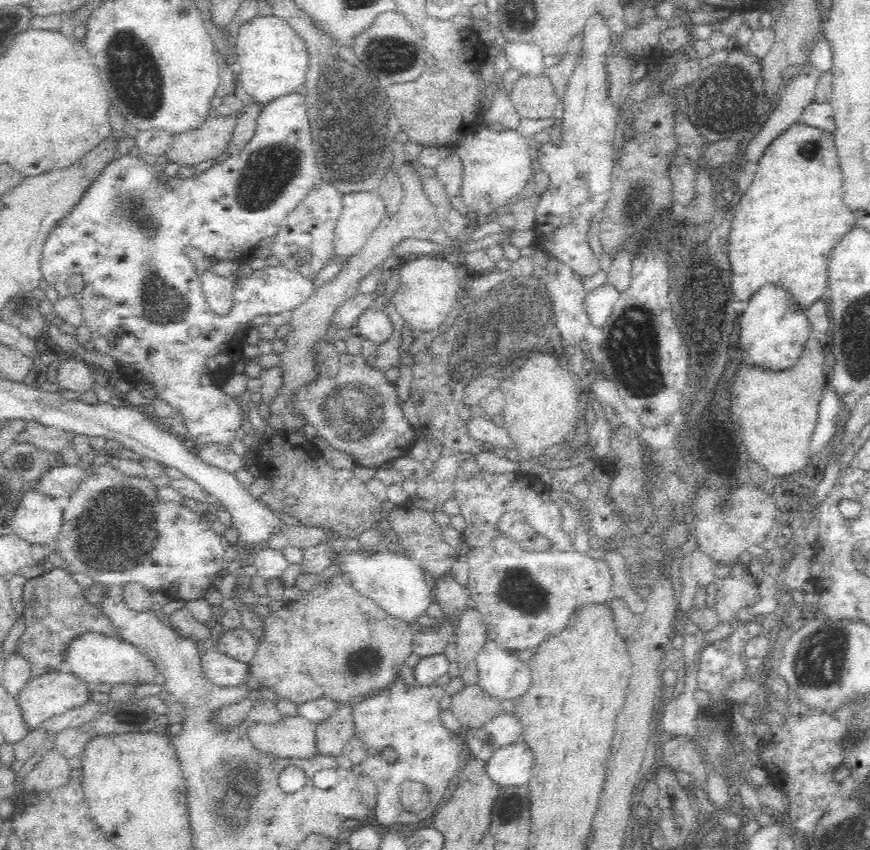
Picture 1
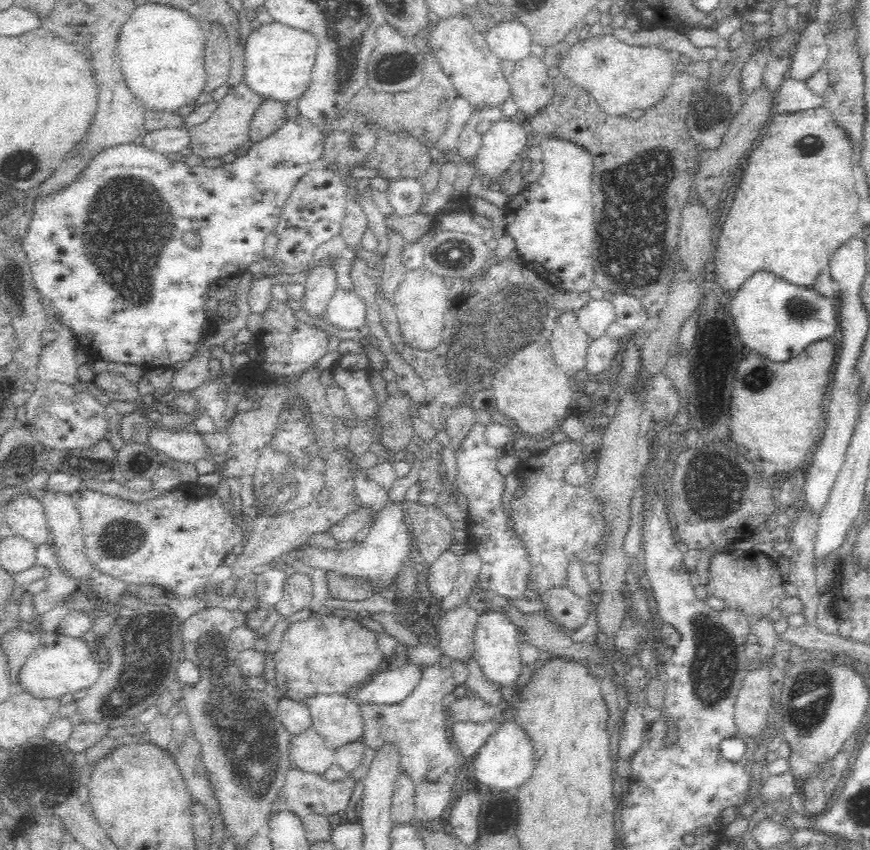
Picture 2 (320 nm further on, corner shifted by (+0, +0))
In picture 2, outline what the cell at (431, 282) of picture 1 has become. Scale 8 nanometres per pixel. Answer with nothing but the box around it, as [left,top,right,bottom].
[393,266,455,350]

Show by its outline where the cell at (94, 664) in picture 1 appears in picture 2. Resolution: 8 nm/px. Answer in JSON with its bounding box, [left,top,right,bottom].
[21,632,104,698]

